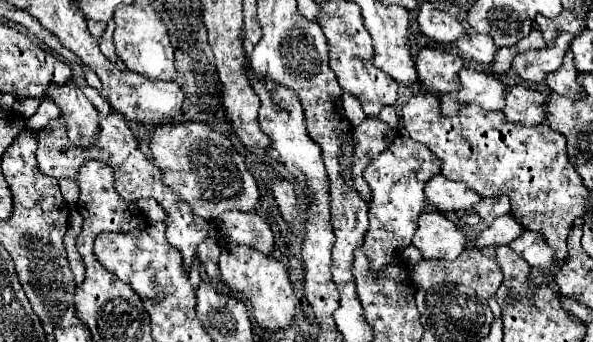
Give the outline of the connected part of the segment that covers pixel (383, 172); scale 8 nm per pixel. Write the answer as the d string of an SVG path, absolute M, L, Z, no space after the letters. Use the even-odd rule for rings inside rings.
M397 137L381 155L371 159L363 171L363 179L371 187L369 201L369 229L365 235L363 251L373 267L373 271L383 271L387 265L395 263L401 251L411 243L415 233L417 217L425 207L423 187L441 169L439 159L423 145L415 143L411 137Z

